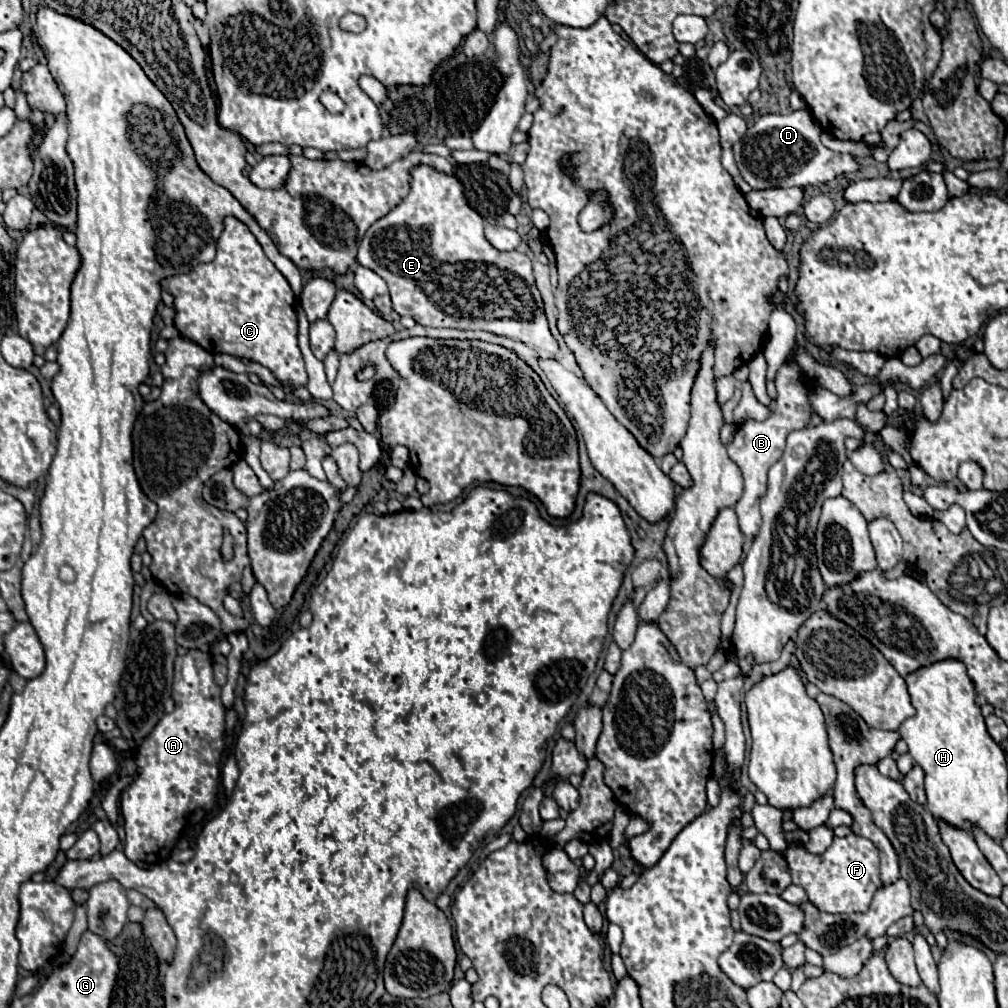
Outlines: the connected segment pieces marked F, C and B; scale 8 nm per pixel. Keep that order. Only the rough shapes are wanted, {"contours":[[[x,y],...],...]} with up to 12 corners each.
{"contours":[[[834,837],[820,857],[788,847],[794,885],[826,913],[866,913],[878,849]],[[242,221],[216,259],[164,279],[210,353],[308,385],[294,291]],[[802,371],[776,375],[772,415],[744,421],[728,455],[744,475],[740,529],[756,537],[766,473],[812,415]]]}

